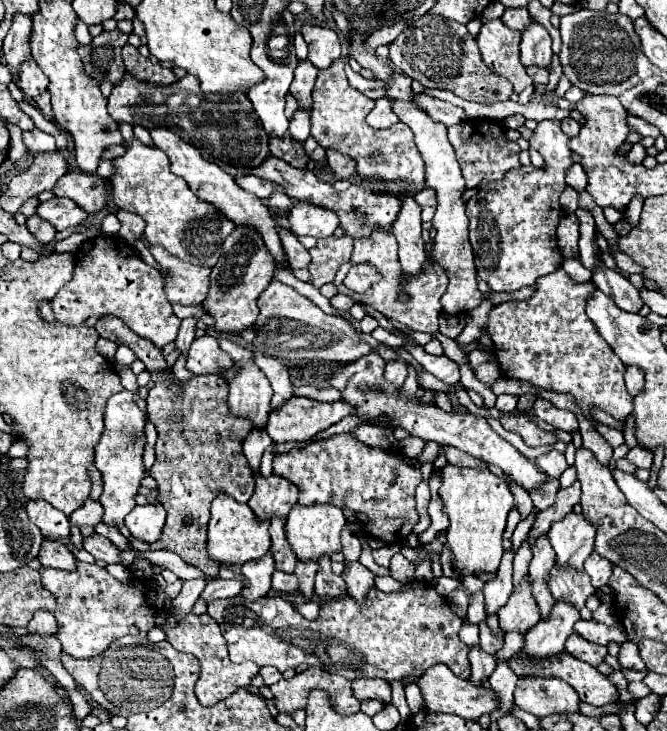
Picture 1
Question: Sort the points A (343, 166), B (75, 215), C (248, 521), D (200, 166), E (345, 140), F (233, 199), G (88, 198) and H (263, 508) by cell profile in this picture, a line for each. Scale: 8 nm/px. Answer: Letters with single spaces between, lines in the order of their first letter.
A
B
C
D F
E
G
H

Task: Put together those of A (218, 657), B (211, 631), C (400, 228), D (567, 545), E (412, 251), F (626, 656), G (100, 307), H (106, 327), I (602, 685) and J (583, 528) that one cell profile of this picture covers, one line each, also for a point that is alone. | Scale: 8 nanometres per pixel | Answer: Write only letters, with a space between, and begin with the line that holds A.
A B
C E
D J
F
G
H
I

